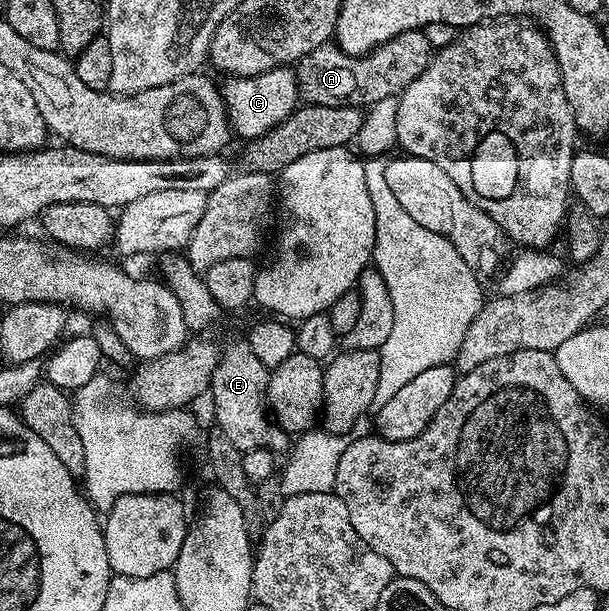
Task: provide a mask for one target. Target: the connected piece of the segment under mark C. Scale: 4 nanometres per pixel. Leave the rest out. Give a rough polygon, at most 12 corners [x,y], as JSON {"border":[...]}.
{"border":[[290,66],[231,76],[220,95],[230,127],[262,136],[299,107]]}

